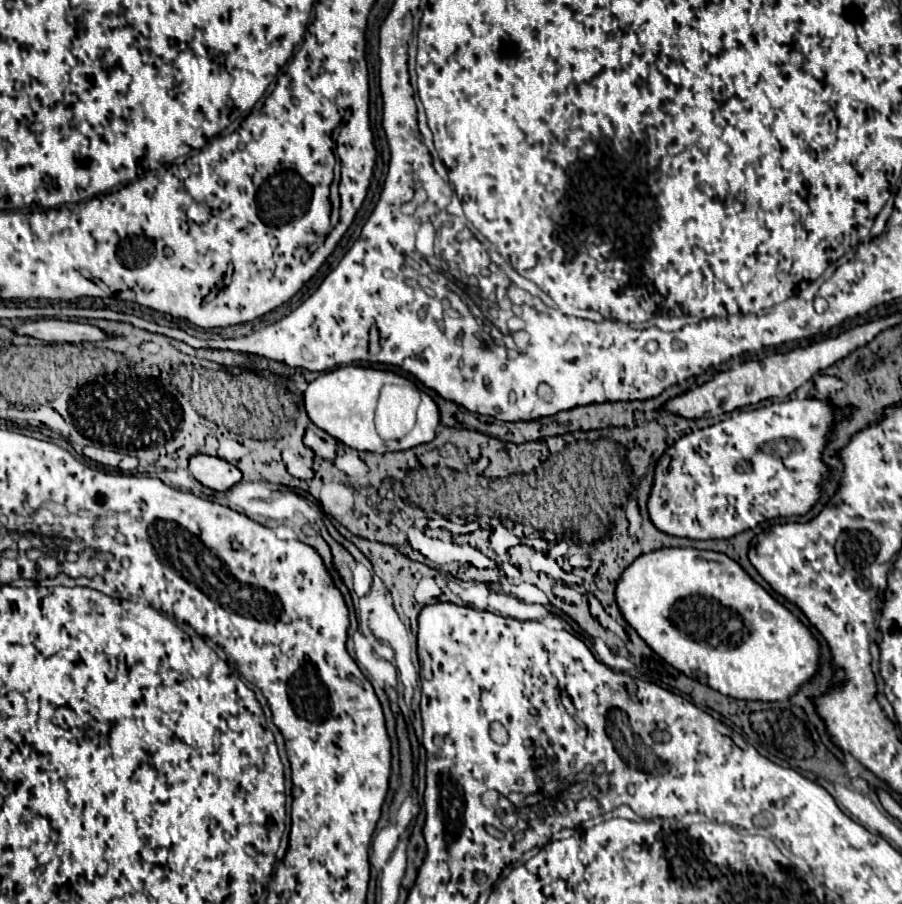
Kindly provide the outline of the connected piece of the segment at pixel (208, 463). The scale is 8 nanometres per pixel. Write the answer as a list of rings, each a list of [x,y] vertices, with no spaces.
[[[196,454],[190,458],[190,472],[198,482],[218,492],[232,488],[242,478],[236,466],[232,466],[222,458],[206,456],[206,454]]]

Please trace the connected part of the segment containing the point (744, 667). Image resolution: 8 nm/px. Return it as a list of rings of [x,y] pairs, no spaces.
[[[660,548],[656,552],[648,552],[644,556],[638,556],[618,578],[616,584],[616,592],[614,592],[616,604],[622,612],[622,616],[626,618],[626,622],[638,632],[638,636],[660,656],[664,658],[668,664],[672,664],[676,670],[684,672],[688,678],[696,678],[698,682],[712,686],[714,690],[718,690],[724,696],[730,698],[738,698],[738,700],[766,700],[766,702],[774,702],[774,700],[786,700],[790,698],[804,682],[808,682],[814,672],[816,672],[816,664],[818,664],[818,642],[814,640],[812,632],[788,610],[784,608],[780,602],[776,602],[762,586],[758,586],[742,568],[740,564],[736,564],[734,560],[730,560],[726,554],[720,552],[710,552],[710,550],[696,550],[696,548]]]

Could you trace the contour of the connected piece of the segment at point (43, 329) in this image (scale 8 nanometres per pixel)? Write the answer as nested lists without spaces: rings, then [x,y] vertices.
[[[54,318],[22,322],[18,326],[12,326],[12,332],[20,336],[32,336],[44,342],[70,342],[70,344],[80,344],[86,340],[94,342],[106,338],[106,334],[96,326],[70,322],[70,320],[54,320]]]

